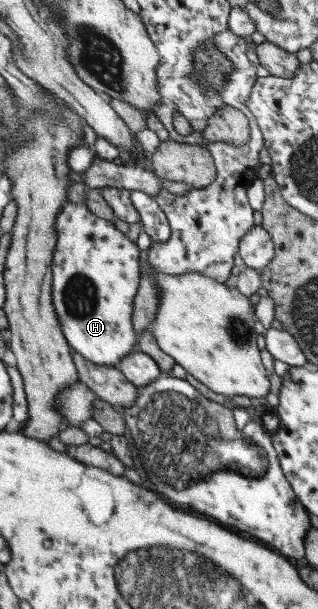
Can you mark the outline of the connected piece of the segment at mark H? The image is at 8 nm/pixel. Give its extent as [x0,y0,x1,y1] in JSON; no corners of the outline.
[51,204,140,368]

